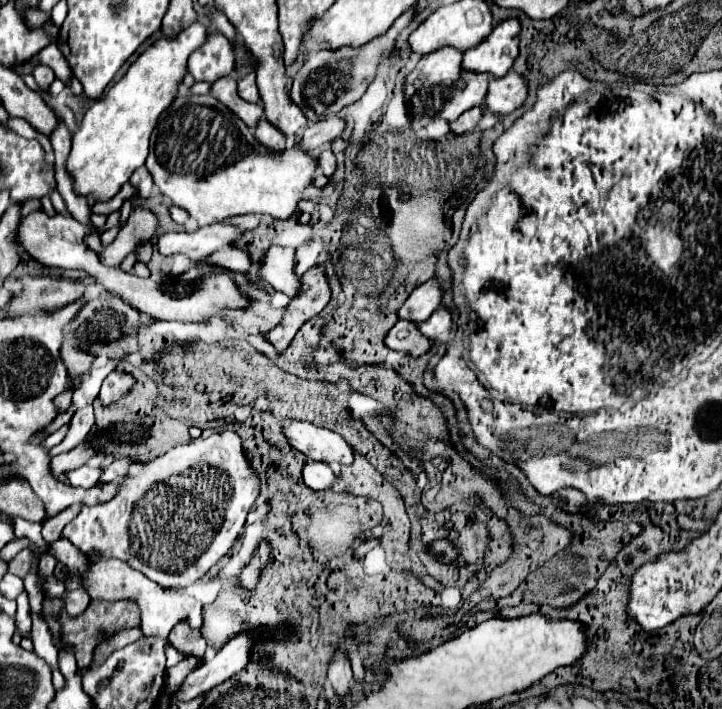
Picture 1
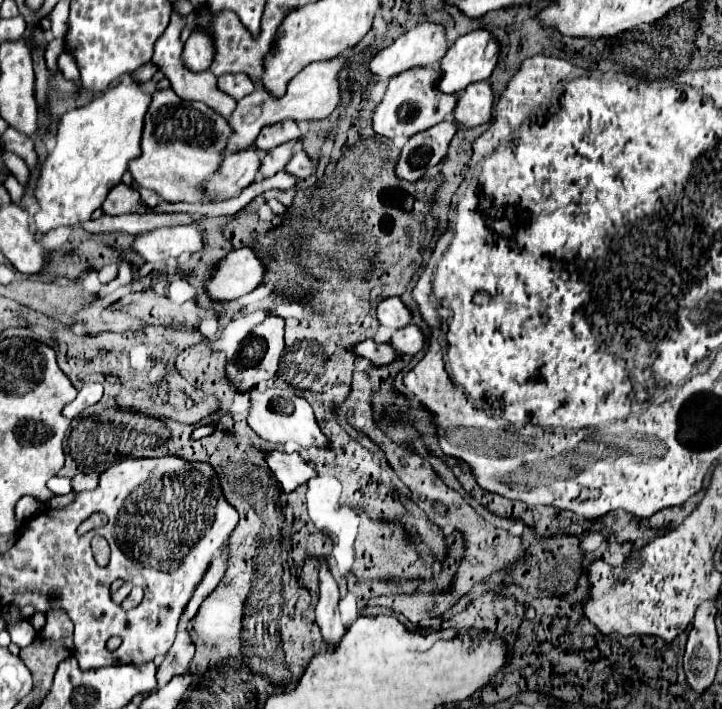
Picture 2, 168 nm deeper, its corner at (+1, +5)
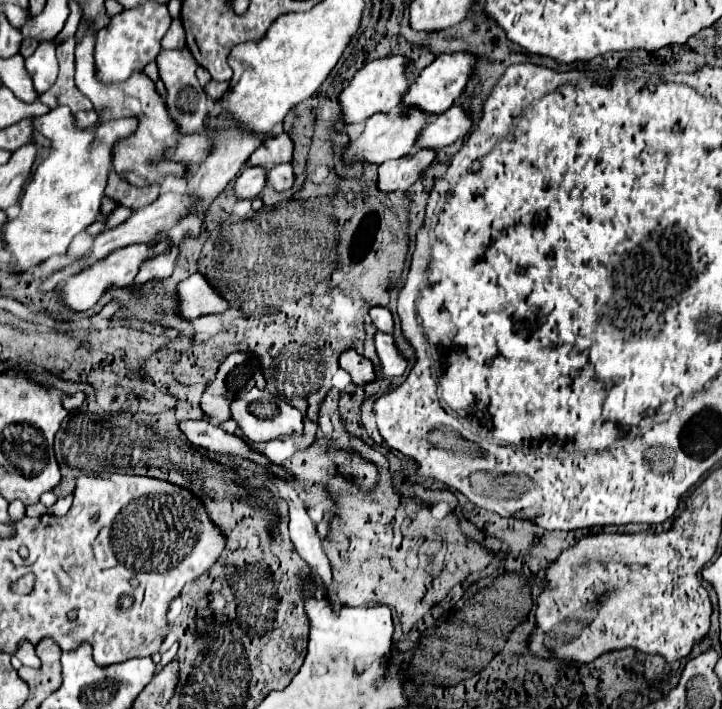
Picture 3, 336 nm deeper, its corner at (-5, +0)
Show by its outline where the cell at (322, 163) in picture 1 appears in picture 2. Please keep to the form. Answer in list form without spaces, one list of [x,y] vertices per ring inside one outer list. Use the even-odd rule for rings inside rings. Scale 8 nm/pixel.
[[[297,150],[291,156],[291,160],[287,162],[285,172],[291,174],[291,176],[295,176],[295,178],[307,178],[307,176],[311,176],[315,172],[315,168],[311,166],[311,160],[307,158],[307,154],[303,150]]]

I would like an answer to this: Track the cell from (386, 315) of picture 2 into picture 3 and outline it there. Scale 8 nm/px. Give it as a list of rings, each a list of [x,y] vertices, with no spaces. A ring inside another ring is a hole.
[[[373,307],[373,309],[369,311],[369,315],[371,315],[371,319],[373,319],[373,323],[375,323],[375,327],[377,327],[379,331],[383,331],[383,333],[393,333],[395,323],[393,323],[393,315],[391,315],[391,311],[389,311],[387,307]]]

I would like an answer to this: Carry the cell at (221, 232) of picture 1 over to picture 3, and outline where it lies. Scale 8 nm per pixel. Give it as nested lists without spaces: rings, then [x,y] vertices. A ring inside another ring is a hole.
[[[161,239],[161,241],[157,241],[155,245],[151,245],[151,243],[137,243],[137,245],[127,245],[127,247],[123,247],[123,249],[113,251],[113,253],[107,255],[105,259],[99,259],[99,261],[93,263],[91,267],[87,267],[87,269],[83,269],[81,273],[69,277],[69,279],[65,281],[65,285],[63,285],[63,289],[61,289],[61,299],[63,299],[71,309],[75,309],[75,311],[87,311],[87,309],[91,309],[91,307],[99,301],[99,297],[103,295],[103,291],[105,291],[107,287],[111,287],[111,285],[131,285],[131,283],[135,281],[137,273],[139,273],[139,267],[141,267],[145,261],[149,261],[151,257],[155,259],[155,257],[159,257],[159,255],[163,255],[163,253],[169,251],[171,245],[167,245],[167,243],[169,243],[167,239]]]

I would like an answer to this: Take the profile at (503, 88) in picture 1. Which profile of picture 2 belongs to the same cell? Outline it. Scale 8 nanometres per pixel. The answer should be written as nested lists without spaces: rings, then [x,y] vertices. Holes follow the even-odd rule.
[[[475,82],[459,92],[457,108],[453,110],[453,120],[457,126],[475,128],[491,120],[493,112],[493,90],[489,82]]]

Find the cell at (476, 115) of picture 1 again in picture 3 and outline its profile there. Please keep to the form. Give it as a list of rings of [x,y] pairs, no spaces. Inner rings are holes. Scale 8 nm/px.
[[[417,149],[395,161],[385,161],[379,165],[379,189],[405,193],[413,183],[421,181],[429,165],[435,161],[435,149]]]

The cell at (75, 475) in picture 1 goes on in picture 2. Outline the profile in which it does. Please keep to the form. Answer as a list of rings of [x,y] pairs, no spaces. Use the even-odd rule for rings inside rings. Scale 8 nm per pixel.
[[[51,478],[49,480],[49,490],[55,494],[55,496],[61,496],[61,494],[69,494],[71,492],[71,478]]]

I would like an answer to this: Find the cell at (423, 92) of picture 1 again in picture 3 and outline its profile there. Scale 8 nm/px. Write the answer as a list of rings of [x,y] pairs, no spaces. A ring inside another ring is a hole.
[[[407,109],[407,111],[397,111],[395,115],[391,113],[375,113],[365,121],[365,129],[359,135],[359,139],[351,141],[345,149],[345,157],[349,161],[369,161],[369,163],[383,163],[389,159],[399,159],[407,153],[413,151],[419,133],[425,129],[427,121],[429,121],[429,113],[421,111],[421,109]]]

